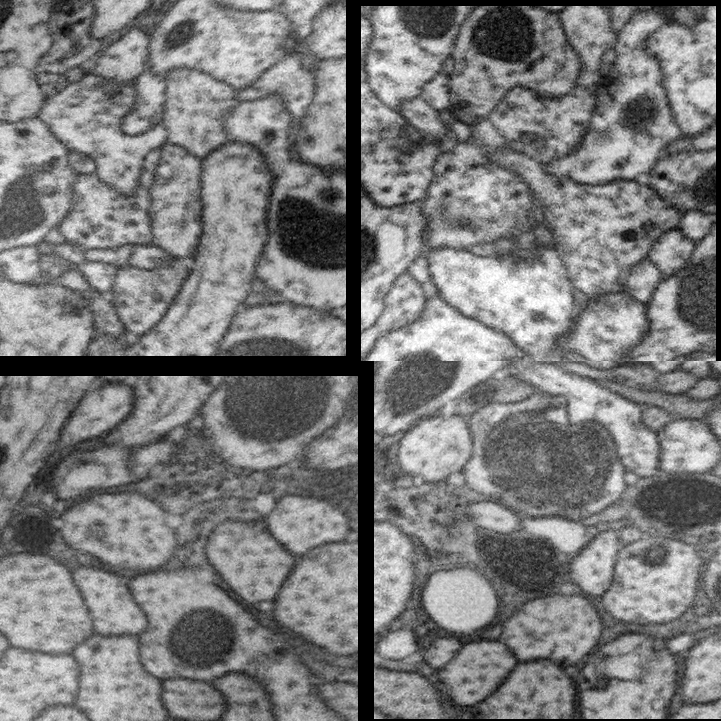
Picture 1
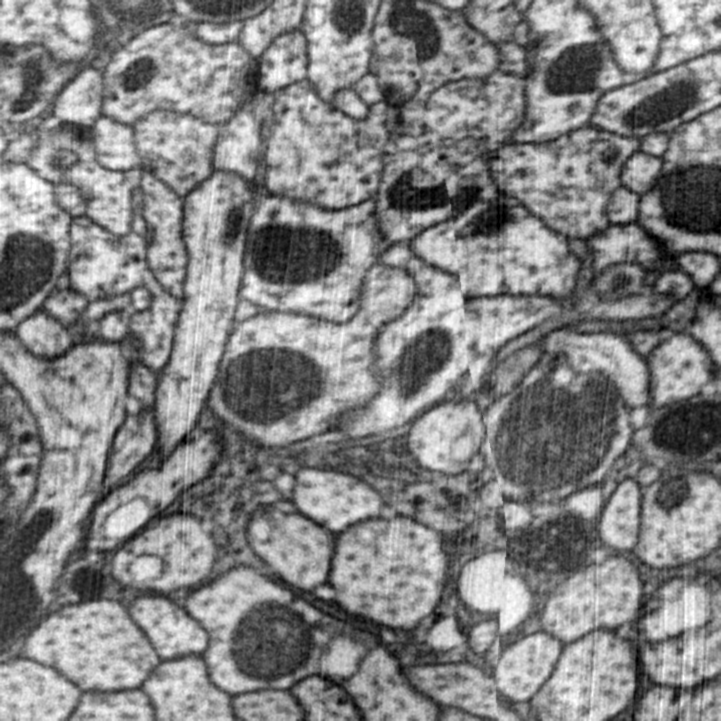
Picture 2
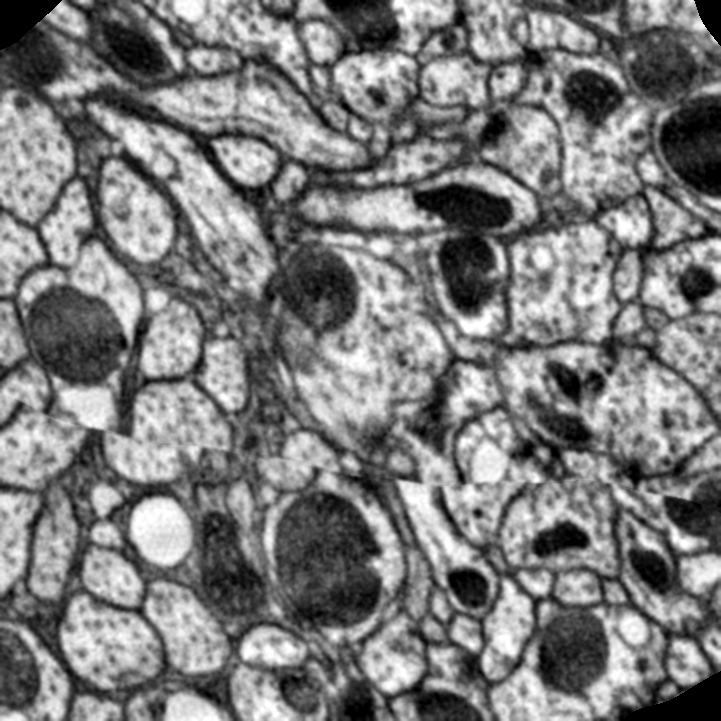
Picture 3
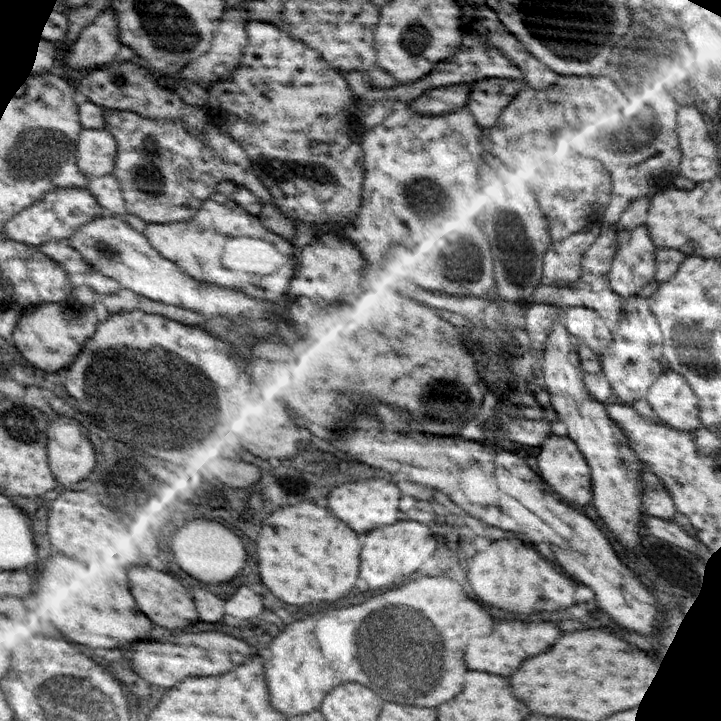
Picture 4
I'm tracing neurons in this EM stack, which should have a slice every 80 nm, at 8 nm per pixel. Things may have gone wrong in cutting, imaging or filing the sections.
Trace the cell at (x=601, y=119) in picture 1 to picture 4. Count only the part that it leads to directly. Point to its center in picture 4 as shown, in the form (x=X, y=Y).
(x=169, y=8)

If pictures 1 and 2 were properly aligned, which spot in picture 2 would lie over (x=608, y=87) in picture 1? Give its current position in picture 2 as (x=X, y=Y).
(x=532, y=58)

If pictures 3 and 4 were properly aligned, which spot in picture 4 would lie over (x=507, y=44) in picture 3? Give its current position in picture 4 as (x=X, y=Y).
(x=672, y=201)

